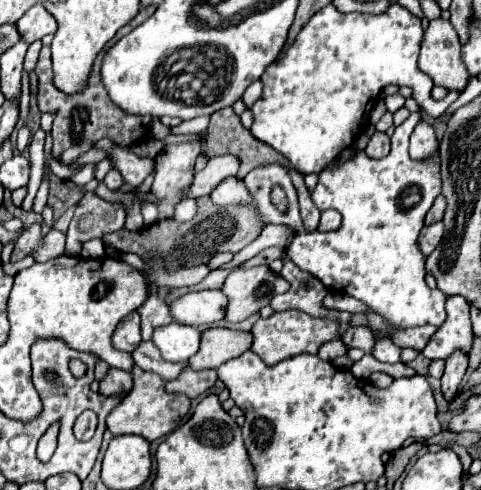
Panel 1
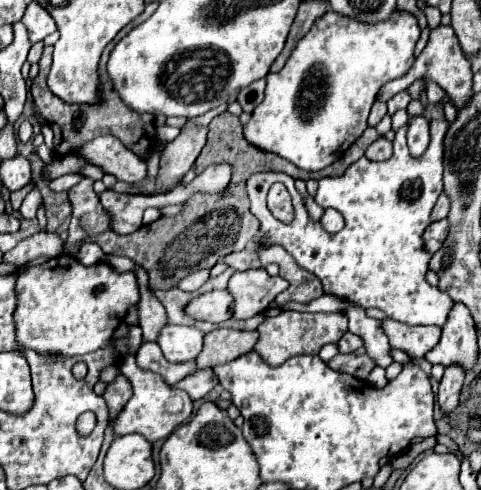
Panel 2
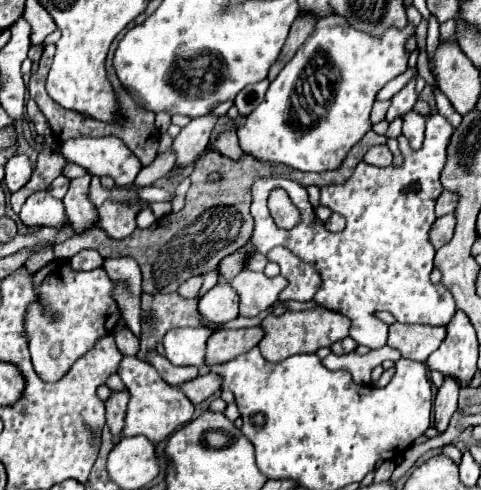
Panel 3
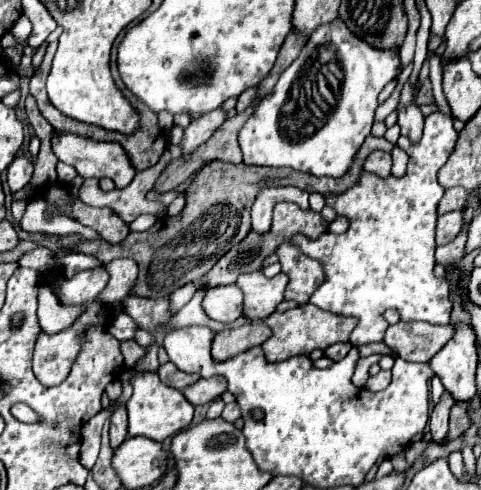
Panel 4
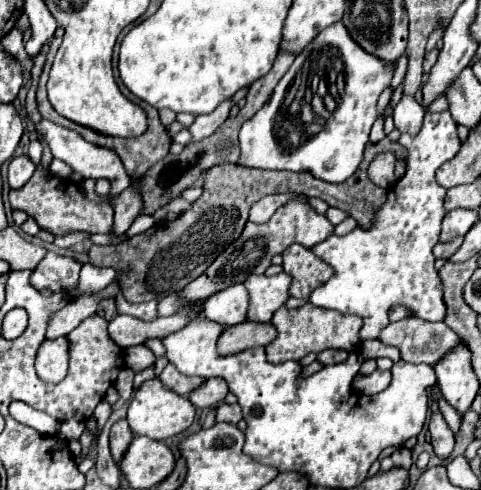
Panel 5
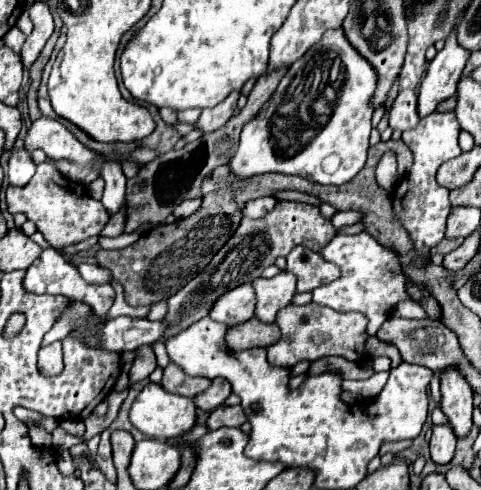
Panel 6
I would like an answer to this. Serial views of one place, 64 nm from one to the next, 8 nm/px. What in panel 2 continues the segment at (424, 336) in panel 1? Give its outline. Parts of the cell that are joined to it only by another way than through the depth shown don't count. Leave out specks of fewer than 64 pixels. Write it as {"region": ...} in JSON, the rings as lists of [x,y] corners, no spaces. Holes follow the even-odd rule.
{"region":[[[380,320],[384,334],[390,340],[392,348],[400,348],[408,352],[412,358],[424,356],[440,338],[440,326],[408,326],[396,320]]]}

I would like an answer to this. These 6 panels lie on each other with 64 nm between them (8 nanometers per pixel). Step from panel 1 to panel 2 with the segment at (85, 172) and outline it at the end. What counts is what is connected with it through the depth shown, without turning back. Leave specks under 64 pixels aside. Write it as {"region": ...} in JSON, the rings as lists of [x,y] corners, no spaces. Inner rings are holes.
{"region":[[[79,173],[65,174],[52,180],[52,182],[50,182],[50,189],[53,192],[67,191],[78,184],[83,178],[84,176]]]}

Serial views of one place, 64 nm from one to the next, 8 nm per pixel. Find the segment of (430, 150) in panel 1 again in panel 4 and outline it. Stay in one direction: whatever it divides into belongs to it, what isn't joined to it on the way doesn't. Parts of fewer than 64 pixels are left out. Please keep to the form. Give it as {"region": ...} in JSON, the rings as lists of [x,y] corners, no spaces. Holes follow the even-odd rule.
{"region":[[[410,104],[398,112],[398,124],[404,136],[408,136],[414,144],[420,142],[420,136],[424,132],[424,116],[416,104]]]}

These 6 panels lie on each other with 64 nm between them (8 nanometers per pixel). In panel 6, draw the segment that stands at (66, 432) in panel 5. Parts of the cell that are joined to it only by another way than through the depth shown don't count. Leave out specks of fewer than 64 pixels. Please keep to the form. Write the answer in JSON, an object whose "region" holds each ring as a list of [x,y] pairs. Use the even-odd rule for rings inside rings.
{"region":[[[63,420],[60,422],[60,426],[73,436],[82,437],[85,432],[85,426],[82,420]]]}

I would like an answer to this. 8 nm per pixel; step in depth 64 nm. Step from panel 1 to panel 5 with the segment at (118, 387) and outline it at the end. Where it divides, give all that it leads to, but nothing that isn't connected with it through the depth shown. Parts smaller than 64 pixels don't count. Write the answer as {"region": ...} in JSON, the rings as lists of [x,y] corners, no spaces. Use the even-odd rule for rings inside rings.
{"region":[[[118,420],[112,430],[110,430],[110,450],[112,450],[112,456],[116,462],[120,462],[124,450],[128,448],[130,440],[134,438],[134,434],[130,432],[130,426],[128,426],[128,420]]]}

